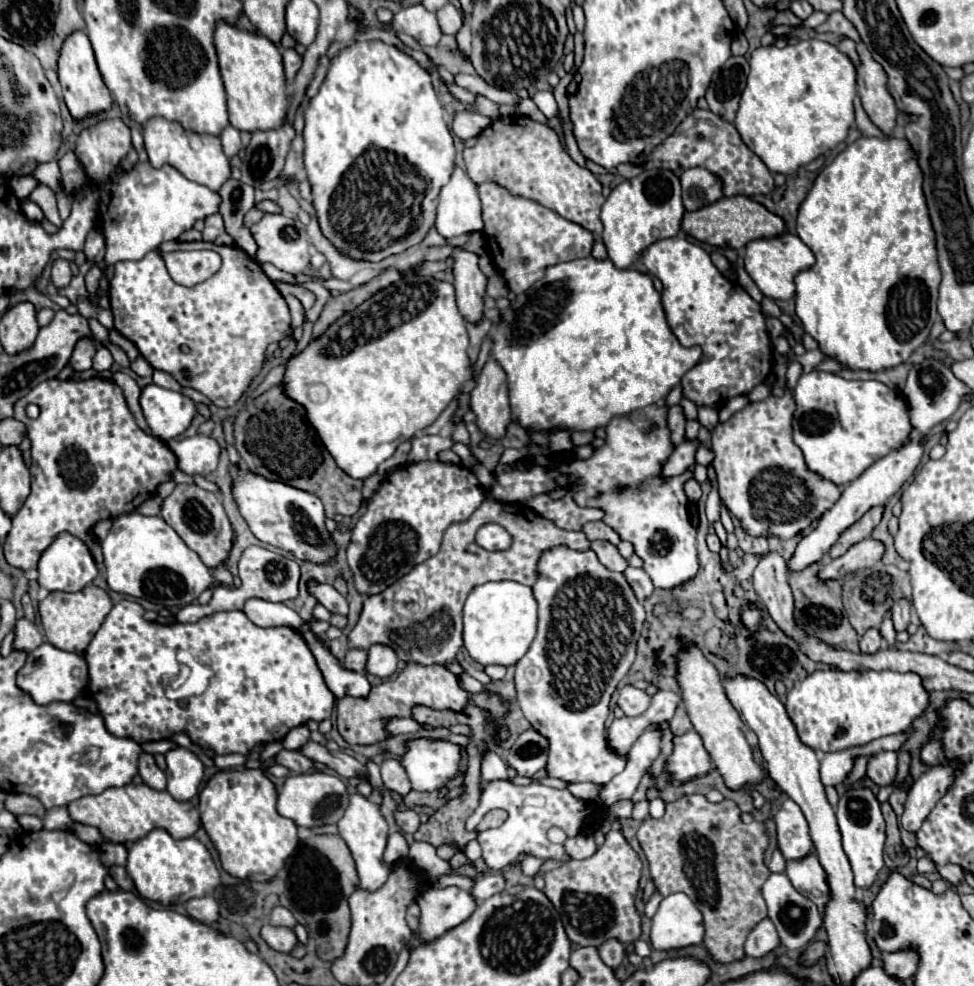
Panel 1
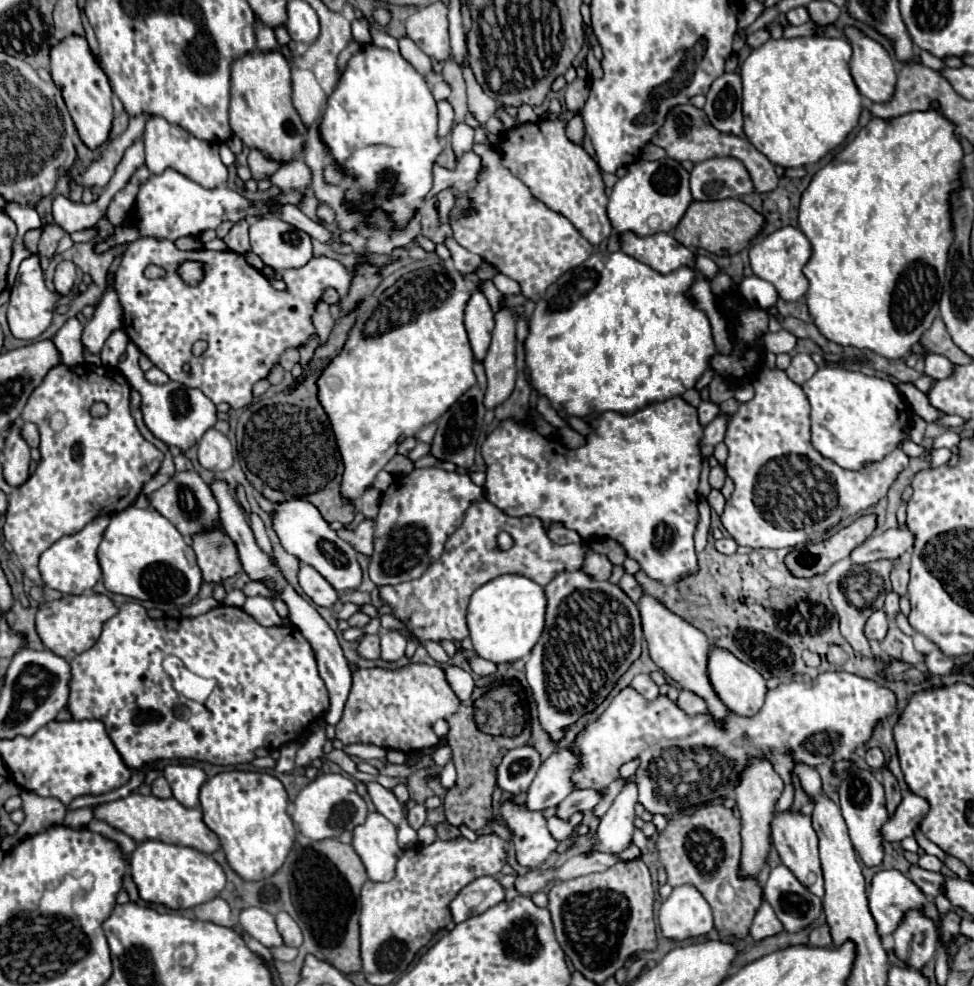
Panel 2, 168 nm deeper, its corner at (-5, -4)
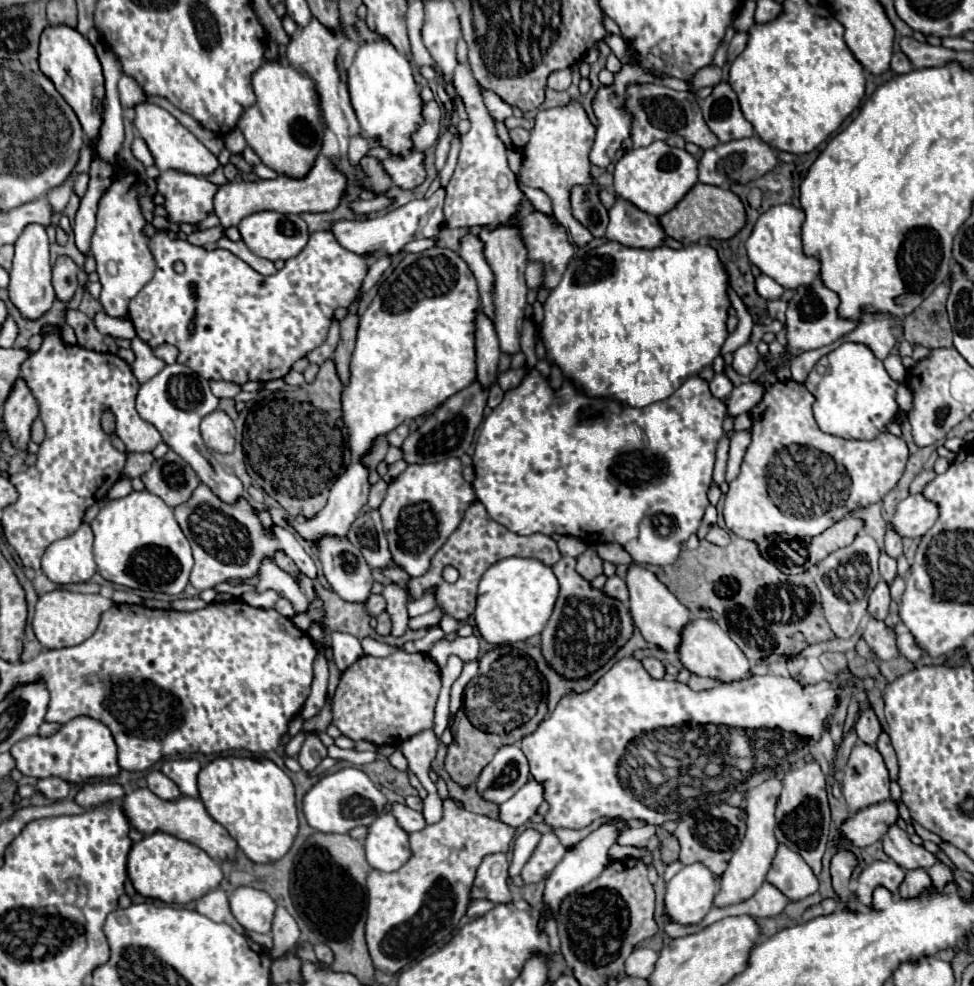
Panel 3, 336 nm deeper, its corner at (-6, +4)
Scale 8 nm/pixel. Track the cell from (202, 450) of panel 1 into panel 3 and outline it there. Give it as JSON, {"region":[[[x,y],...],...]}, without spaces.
{"region":[[[213,410],[201,420],[201,436],[215,452],[233,452],[235,424],[223,410]]]}

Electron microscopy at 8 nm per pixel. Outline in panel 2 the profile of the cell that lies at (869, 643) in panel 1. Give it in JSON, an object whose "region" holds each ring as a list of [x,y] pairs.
{"region":[[[874,612],[868,622],[866,622],[866,638],[868,640],[876,640],[876,642],[882,642],[888,634],[888,618],[884,612]]]}

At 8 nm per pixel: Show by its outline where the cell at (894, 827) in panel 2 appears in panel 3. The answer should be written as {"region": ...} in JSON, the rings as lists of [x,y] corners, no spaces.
{"region":[[[891,800],[879,802],[851,814],[841,824],[839,836],[857,848],[865,848],[881,840],[881,836],[887,832],[887,826],[895,824],[897,818],[897,806]]]}

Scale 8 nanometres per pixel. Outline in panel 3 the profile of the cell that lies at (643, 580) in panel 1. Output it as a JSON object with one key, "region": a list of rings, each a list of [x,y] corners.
{"region":[[[611,576],[607,578],[605,586],[603,586],[603,592],[615,600],[621,600],[621,602],[627,602],[627,586],[623,582],[623,578],[617,578],[617,576]]]}

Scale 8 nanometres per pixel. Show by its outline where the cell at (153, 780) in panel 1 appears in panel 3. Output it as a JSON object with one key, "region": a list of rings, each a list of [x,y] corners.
{"region":[[[149,772],[147,774],[147,788],[163,800],[177,800],[181,796],[179,788],[161,772]]]}

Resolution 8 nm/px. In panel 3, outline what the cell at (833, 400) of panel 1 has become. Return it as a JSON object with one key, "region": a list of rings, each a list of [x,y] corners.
{"region":[[[843,342],[825,354],[809,372],[805,388],[817,398],[813,414],[819,428],[841,438],[871,440],[887,432],[885,424],[889,424],[899,410],[895,402],[897,382],[891,380],[883,362],[875,358],[871,348],[859,342]]]}

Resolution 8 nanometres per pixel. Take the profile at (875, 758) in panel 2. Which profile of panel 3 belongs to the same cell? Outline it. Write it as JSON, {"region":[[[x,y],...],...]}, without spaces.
{"region":[[[865,708],[861,712],[861,716],[855,722],[855,730],[857,730],[857,736],[863,742],[867,742],[867,744],[875,744],[877,742],[877,736],[881,734],[881,724],[879,724],[873,708]]]}

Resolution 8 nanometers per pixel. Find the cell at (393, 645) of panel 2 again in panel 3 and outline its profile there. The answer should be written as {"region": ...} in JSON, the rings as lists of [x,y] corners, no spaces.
{"region":[[[387,584],[383,590],[383,596],[387,600],[387,612],[391,614],[393,620],[393,636],[401,636],[407,630],[407,602],[409,602],[409,592],[407,588],[399,584]]]}

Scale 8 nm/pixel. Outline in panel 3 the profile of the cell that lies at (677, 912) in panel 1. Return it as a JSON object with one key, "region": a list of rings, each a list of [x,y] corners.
{"region":[[[703,862],[683,866],[669,882],[665,894],[665,908],[673,922],[699,924],[711,910],[719,880]]]}

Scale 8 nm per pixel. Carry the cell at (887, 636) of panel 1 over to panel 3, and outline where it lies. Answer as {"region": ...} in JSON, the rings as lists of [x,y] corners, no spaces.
{"region":[[[881,550],[881,556],[879,556],[879,572],[881,572],[881,578],[891,584],[891,580],[895,578],[897,574],[897,564],[895,564],[895,558],[891,558],[885,550]]]}

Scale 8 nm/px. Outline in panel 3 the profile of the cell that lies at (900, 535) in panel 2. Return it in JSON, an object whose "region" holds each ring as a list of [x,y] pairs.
{"region":[[[909,494],[895,510],[891,524],[903,538],[923,536],[939,518],[939,508],[935,502],[927,500],[923,494]]]}

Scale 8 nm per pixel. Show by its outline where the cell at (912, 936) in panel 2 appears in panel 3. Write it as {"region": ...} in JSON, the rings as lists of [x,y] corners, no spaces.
{"region":[[[915,868],[915,870],[907,870],[905,872],[905,880],[899,886],[899,894],[901,896],[911,896],[911,894],[919,894],[919,890],[925,890],[927,886],[931,886],[931,878],[927,874],[925,868]]]}

